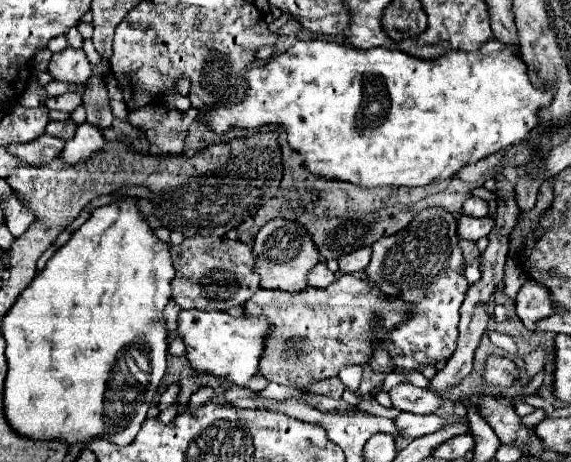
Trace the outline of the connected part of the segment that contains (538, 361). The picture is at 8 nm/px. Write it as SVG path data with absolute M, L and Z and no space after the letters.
M541 345L541 347L537 347L535 351L531 351L529 355L525 355L525 363L527 363L527 373L533 377L533 375L537 375L541 369L543 369L543 365L545 365L545 355L547 355L547 351L545 351L545 347Z

